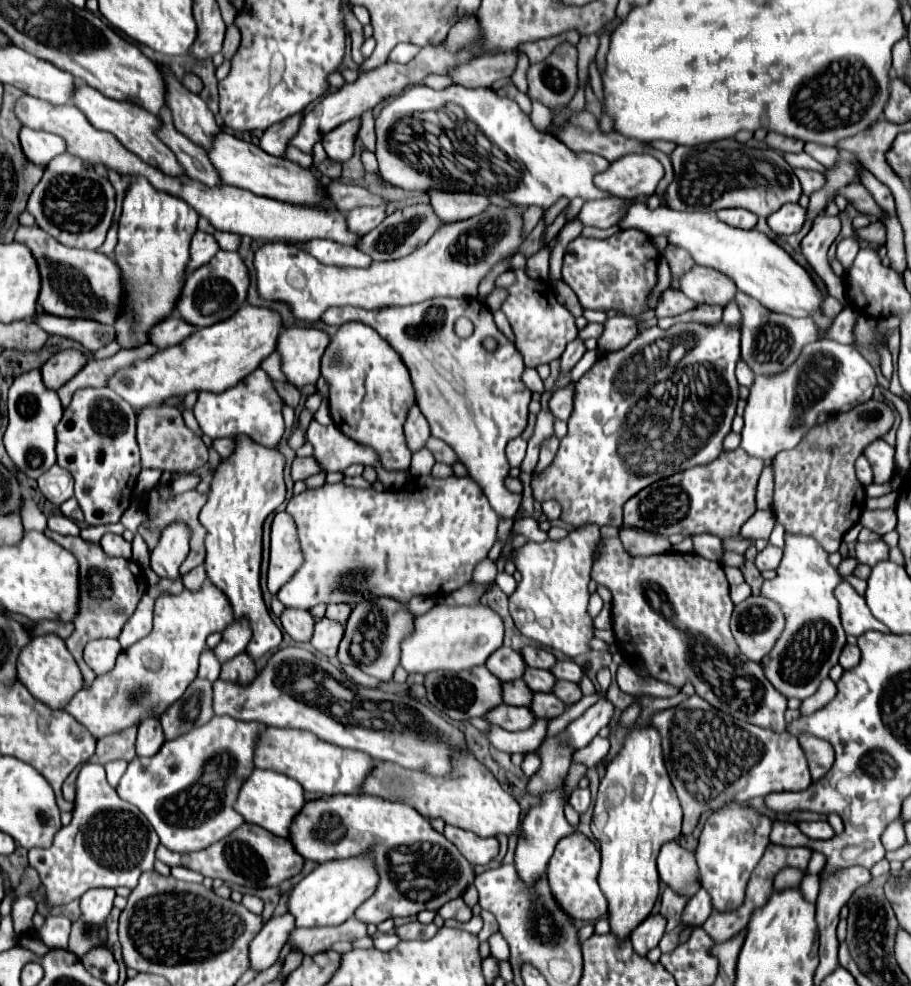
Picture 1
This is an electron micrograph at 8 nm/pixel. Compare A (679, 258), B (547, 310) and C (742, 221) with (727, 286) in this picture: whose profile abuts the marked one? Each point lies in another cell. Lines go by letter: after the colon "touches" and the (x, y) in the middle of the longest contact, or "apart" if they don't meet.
A: touches (681, 275)
B: apart
C: apart

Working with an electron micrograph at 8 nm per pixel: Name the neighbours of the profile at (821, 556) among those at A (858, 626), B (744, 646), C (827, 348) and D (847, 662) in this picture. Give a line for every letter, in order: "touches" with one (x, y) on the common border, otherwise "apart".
A: touches (839, 608)
B: touches (783, 626)
C: apart
D: touches (841, 652)

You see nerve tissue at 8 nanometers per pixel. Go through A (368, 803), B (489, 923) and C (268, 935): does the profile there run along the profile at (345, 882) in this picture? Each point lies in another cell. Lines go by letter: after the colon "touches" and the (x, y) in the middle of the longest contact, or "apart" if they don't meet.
A: touches (374, 868)
B: apart
C: touches (292, 916)

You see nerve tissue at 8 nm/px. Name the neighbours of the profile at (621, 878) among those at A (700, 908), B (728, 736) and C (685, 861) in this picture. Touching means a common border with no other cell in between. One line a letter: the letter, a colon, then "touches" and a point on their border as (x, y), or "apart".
A: apart
B: touches (668, 774)
C: touches (656, 860)

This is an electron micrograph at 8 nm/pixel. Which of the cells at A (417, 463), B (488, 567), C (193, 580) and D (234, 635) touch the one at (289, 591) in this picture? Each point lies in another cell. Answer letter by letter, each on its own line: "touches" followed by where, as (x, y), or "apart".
A: touches (422, 474)
B: touches (475, 568)
C: apart
D: apart

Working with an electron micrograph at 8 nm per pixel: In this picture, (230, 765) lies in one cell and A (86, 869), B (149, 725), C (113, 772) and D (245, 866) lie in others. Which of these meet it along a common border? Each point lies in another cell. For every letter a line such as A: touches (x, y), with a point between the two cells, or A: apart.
A: touches (140, 812)
B: touches (153, 754)
C: touches (122, 775)
D: touches (203, 848)

